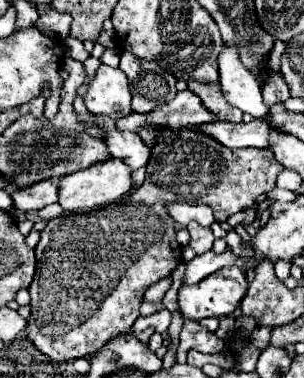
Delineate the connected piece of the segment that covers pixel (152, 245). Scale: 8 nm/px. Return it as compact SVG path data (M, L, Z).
M179 130L161 138L147 162L147 178L133 194L119 204L109 204L85 214L59 216L47 222L35 248L37 272L29 286L31 316L27 320L27 338L53 362L85 358L97 352L111 336L127 332L133 326L141 316L139 306L145 290L169 276L181 264L183 248L175 240L175 220L167 214L165 202L183 200L189 204L207 204L213 208L215 218L225 222L235 212L251 208L259 194L273 190L275 178L281 170L283 166L277 164L269 148L229 150L211 138L201 136L201 132L191 130Z

